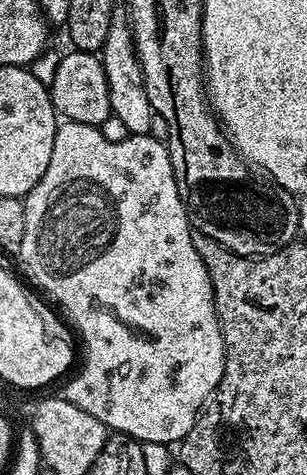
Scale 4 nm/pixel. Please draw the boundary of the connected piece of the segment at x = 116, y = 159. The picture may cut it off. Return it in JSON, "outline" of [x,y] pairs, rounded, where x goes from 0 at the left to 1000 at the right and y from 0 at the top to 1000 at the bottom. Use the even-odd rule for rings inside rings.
{"outline":[[[199,253],[182,265],[176,318],[163,318],[163,352],[150,352],[150,368],[137,368],[137,377],[75,417],[75,425],[85,495],[72,495],[59,547],[78,556],[81,579],[124,606],[147,608],[221,657],[225,672],[248,682],[248,693],[274,716],[274,771],[264,773],[261,787],[202,819],[208,838],[241,848],[241,857],[267,857],[267,865],[306,874],[306,882],[319,882],[365,912],[404,912],[459,933],[485,928],[544,939],[596,928],[632,899],[671,846],[700,827],[730,787],[730,701],[704,669],[704,640],[671,554],[658,554],[645,528],[632,528],[616,440],[586,417],[544,303],[479,284],[427,284],[391,301],[365,301],[336,288],[309,263]]]}

